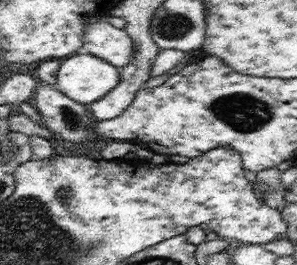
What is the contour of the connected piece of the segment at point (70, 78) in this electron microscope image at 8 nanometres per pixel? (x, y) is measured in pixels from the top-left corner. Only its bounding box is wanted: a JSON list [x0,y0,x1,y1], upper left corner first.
[57,52,120,104]

